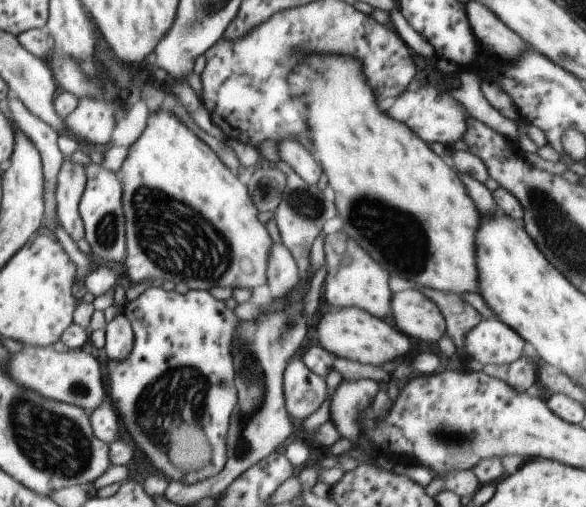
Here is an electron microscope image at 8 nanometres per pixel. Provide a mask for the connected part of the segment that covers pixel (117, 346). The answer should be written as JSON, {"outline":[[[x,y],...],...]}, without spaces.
{"outline":[[[122,312],[107,326],[106,354],[109,360],[126,360],[132,356],[135,330],[130,319]]]}

